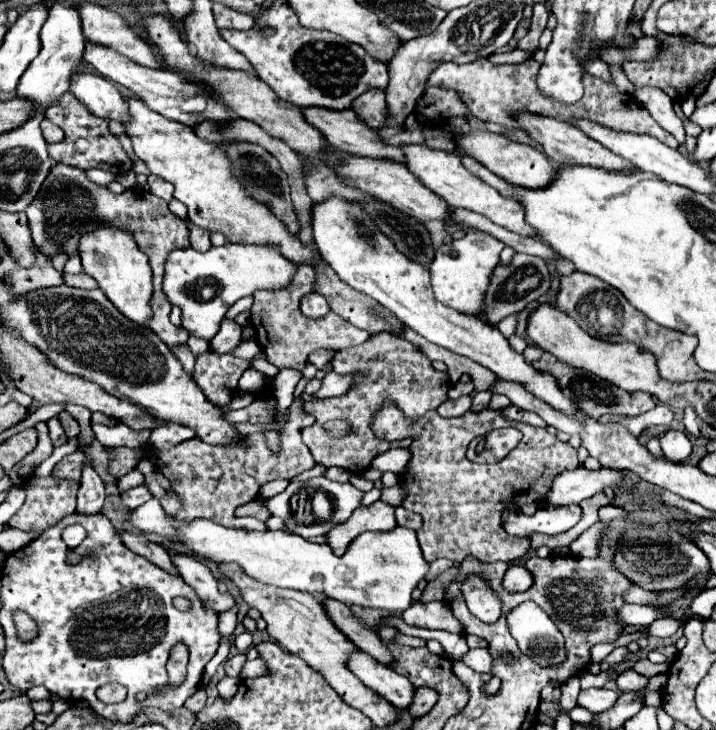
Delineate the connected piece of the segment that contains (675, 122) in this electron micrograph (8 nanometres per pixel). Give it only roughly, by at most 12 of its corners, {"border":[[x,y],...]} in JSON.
{"border":[[634,87],[632,97],[684,145],[682,119],[656,87]]}

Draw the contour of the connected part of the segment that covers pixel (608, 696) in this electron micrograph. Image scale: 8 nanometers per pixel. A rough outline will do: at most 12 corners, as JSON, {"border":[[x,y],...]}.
{"border":[[602,688],[580,691],[577,706],[594,713],[614,707],[616,691]]}

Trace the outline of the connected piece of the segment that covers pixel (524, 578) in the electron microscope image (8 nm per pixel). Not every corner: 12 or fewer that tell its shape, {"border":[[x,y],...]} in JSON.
{"border":[[510,565],[502,577],[508,593],[526,591],[532,575],[524,565]]}

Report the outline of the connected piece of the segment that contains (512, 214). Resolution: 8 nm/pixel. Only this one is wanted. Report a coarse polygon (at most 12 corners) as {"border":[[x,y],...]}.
{"border":[[400,145],[404,165],[450,207],[532,235],[524,207],[460,163],[458,153]]}

